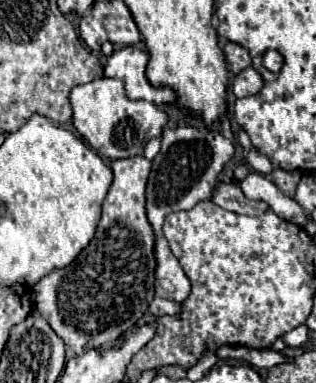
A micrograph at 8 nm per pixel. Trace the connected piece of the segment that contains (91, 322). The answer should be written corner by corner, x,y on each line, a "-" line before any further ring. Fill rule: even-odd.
144,156
112,162
114,182
102,204
102,220
96,228
96,236
70,266
50,272
34,286
34,308
48,320
52,330
76,354
84,354
88,348
112,344
118,336
136,326
154,298
154,230
146,220
146,182
150,176
150,166
152,164

